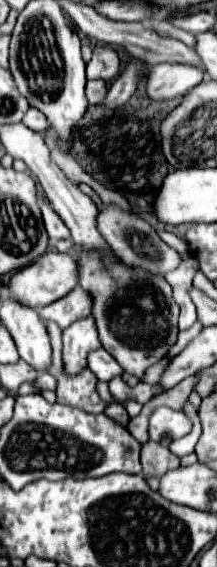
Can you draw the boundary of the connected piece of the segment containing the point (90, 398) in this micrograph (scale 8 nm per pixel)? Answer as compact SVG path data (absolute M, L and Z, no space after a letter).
M48 324L48 334L52 340L52 368L48 368L48 372L58 380L56 402L90 414L102 414L108 404L96 392L96 376L92 376L88 368L74 376L66 374L62 362L62 330L56 328L56 324Z

